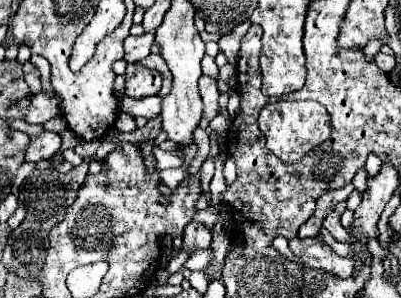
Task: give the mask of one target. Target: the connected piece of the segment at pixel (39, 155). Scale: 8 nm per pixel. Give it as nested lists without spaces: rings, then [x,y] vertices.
[[[42,132],[38,138],[30,140],[30,146],[26,150],[28,162],[38,162],[44,158],[52,158],[60,150],[60,136],[54,132]]]

